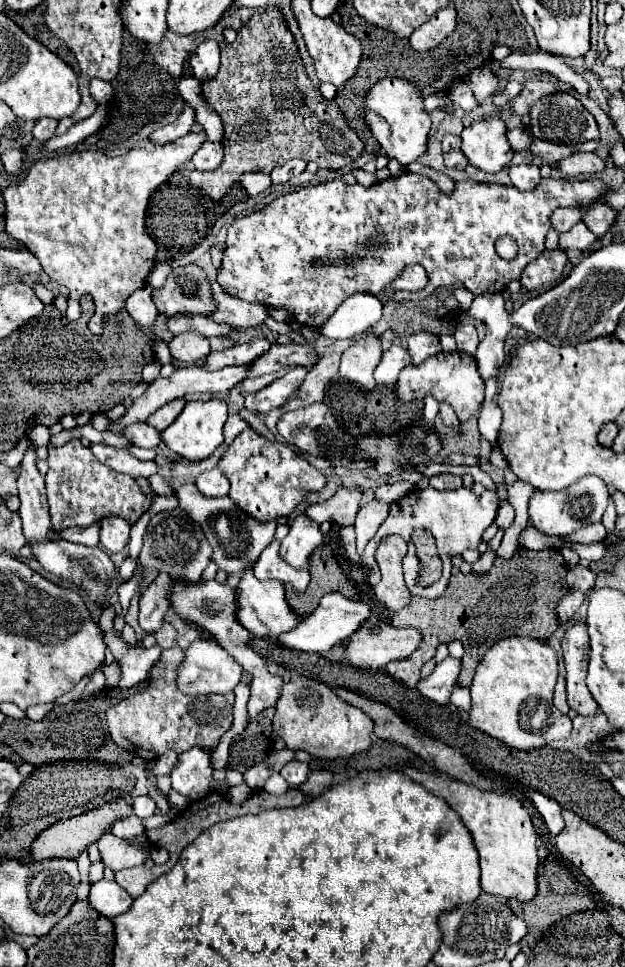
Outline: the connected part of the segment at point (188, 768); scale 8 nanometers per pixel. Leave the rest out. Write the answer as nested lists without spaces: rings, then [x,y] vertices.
[[[195,746],[187,754],[179,756],[179,766],[171,772],[173,790],[183,794],[189,800],[201,800],[211,792],[213,782],[213,752],[207,748]]]

